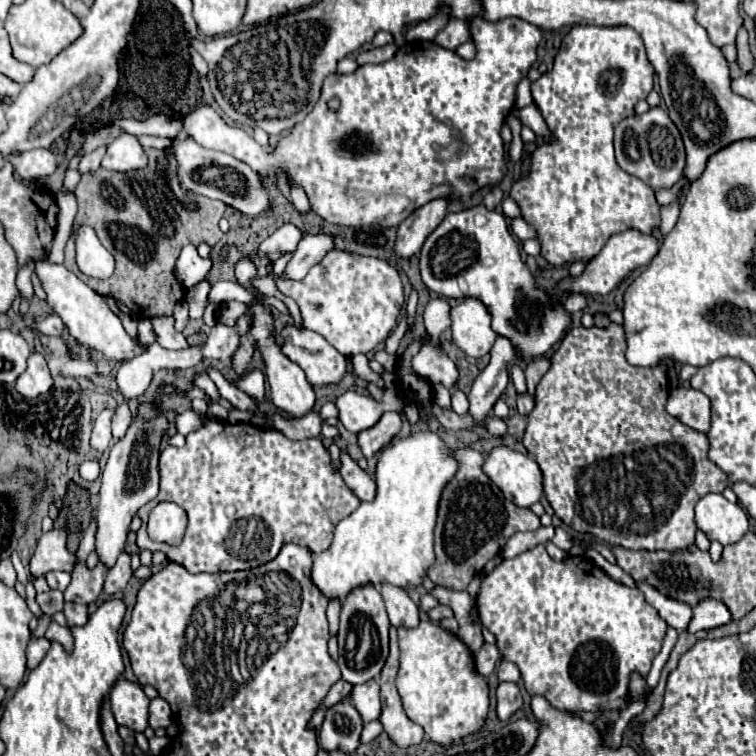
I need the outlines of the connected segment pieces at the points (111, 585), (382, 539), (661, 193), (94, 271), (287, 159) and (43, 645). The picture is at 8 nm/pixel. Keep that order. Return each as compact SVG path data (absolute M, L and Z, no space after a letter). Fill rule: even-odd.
M120 553L116 565L112 569L108 569L106 581L104 581L104 593L114 595L118 591L122 591L126 587L126 583L132 577L132 569L130 569L130 555L128 553Z
M416 431L410 437L394 439L382 449L380 461L376 465L376 499L372 503L360 503L360 507L344 517L334 529L332 545L314 557L312 581L326 599L346 599L358 587L384 583L398 585L402 589L416 589L422 585L422 579L428 575L428 569L434 565L434 523L438 511L438 499L442 487L454 477L458 465L448 457L448 447L432 431Z
M683 173L678 183L672 189L658 189L656 191L656 200L660 206L670 205L677 200L679 189L686 183L686 176Z
M80 225L76 231L76 263L78 269L94 279L108 279L112 275L114 257L100 243L94 229Z
M476 17L476 21L472 21L472 37L474 37L476 47L478 47L478 53L476 53L476 57L472 61L464 61L454 51L446 51L446 49L438 47L432 41L414 41L414 43L404 43L390 61L384 61L384 63L378 63L378 65L362 65L362 67L358 67L350 75L338 75L338 73L334 73L334 75L326 77L326 81L322 85L322 95L320 95L318 103L314 105L314 109L310 111L310 115L304 121L296 123L294 129L292 129L292 133L288 137L282 137L280 143L278 143L278 147L272 153L266 153L266 149L262 149L246 131L226 125L226 121L210 105L202 105L196 111L192 111L190 115L186 115L184 117L184 129L202 147L216 149L216 151L228 153L228 155L244 161L258 175L276 175L276 169L282 167L306 191L306 195L310 199L312 211L318 213L328 223L340 223L340 225L348 225L348 227L362 227L362 225L396 227L414 209L426 205L428 201L432 201L436 197L452 197L452 199L462 199L464 201L474 191L478 191L478 189L482 189L486 185L500 183L500 179L506 173L506 159L504 159L506 151L504 151L504 143L502 143L502 137L500 137L500 127L502 127L502 123L506 121L508 113L514 107L514 91L516 91L518 81L522 77L526 77L530 65L536 61L536 47L538 47L538 41L542 37L542 31L538 27L522 21L522 19L516 19L516 17L510 17L510 19L504 19L504 21L496 21L496 23L488 23L488 21L482 21L480 17ZM330 99L338 99L340 101L340 109L338 111L332 111L328 107L328 101Z
M32 639L30 643L28 643L28 649L26 649L26 657L28 657L28 669L32 671L42 659L44 659L44 655L48 653L48 649L50 649L50 641L48 639Z

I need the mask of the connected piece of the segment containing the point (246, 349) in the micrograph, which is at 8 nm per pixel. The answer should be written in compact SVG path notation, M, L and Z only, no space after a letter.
M246 335L240 337L240 347L238 351L234 353L232 357L232 367L238 375L244 375L250 371L250 363L252 363L252 357L254 357L254 349L250 345L250 341L246 341Z

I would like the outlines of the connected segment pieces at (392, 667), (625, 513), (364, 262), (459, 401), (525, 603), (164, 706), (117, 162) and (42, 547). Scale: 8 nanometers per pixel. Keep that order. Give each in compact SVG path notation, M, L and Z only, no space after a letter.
M392 627L390 629L390 657L380 677L380 695L382 695L382 703L386 705L382 707L380 723L384 725L384 731L390 735L390 739L396 745L408 747L424 739L424 729L416 725L414 721L410 721L402 709L402 701L394 685L398 667L400 667L400 649L398 649L398 639L396 639L396 629Z
M610 323L608 327L572 327L566 331L564 339L560 341L560 347L550 357L550 369L540 379L536 387L536 407L528 415L528 427L524 433L524 447L528 453L536 459L544 473L544 495L548 503L554 509L554 515L562 519L568 527L572 527L578 533L588 533L610 547L624 547L624 549L648 549L648 551L676 551L686 549L694 543L696 525L694 525L694 505L700 497L706 493L722 493L726 487L730 487L728 475L714 463L710 463L706 451L708 451L708 437L704 433L698 433L672 415L666 413L664 405L668 399L668 367L664 363L658 363L654 367L634 367L624 357L626 351L626 339L624 339L624 327L618 323Z
M334 249L300 281L276 275L276 287L292 297L302 313L304 327L322 335L342 355L370 353L382 343L398 321L404 305L400 273L386 261Z
M454 391L452 393L452 409L458 413L458 415L466 415L468 411L468 399L462 391Z
M538 545L526 553L520 553L514 559L504 559L492 573L488 573L480 585L478 597L476 597L476 609L478 609L478 617L482 619L484 627L496 637L496 647L500 651L500 657L506 661L512 661L518 665L522 679L524 679L524 687L526 691L534 697L534 695L542 695L546 697L546 701L560 709L560 711L622 711L628 707L630 703L630 675L634 671L638 671L642 677L648 675L650 667L652 667L652 659L660 653L662 647L662 639L666 635L666 621L658 615L658 611L654 611L654 607L650 607L642 595L640 589L630 589L622 583L612 581L596 563L588 561L588 557L580 555L580 557L568 557L564 561L554 561L550 559L550 555L546 553L544 545Z
M156 697L156 699L150 701L150 719L148 719L148 723L150 723L152 729L158 729L158 727L166 729L172 723L172 711L170 711L170 707L164 699Z
M124 133L116 137L102 159L102 167L112 169L112 171L134 171L134 169L144 169L148 165L148 155L138 141L138 137Z
M52 529L38 539L38 547L30 559L30 575L32 579L44 577L48 571L72 571L74 555L66 549L66 533L68 529Z

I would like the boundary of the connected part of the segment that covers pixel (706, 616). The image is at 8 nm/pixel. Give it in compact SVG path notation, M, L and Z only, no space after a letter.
M704 599L702 603L698 603L698 607L694 607L694 617L690 621L688 631L700 631L700 629L712 629L712 627L720 627L730 623L730 613L726 611L726 607L722 607L722 603L712 601L712 599Z

